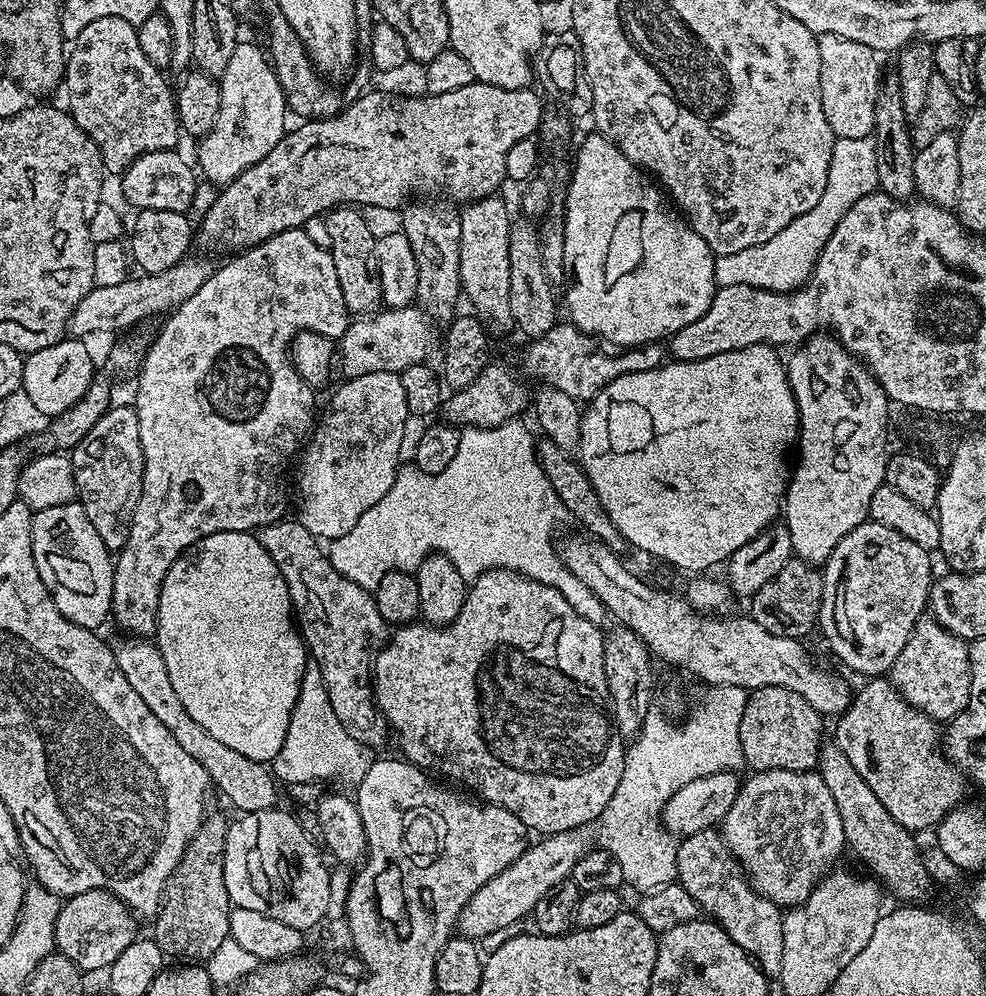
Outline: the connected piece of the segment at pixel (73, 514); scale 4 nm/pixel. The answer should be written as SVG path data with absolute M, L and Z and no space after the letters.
M79 502L50 506L46 510L36 512L32 518L32 549L34 562L38 566L38 574L52 595L54 606L67 620L83 628L99 629L99 624L112 615L112 569L114 567L113 553L108 551L106 542L98 538L98 530L86 518L86 510L82 510Z

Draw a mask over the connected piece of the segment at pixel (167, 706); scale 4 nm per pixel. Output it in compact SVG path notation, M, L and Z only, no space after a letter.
M120 638L124 640L115 641L112 644L112 653L118 662L118 670L126 674L126 682L134 686L134 691L150 706L150 711L158 717L158 722L170 730L170 734L178 741L178 746L206 770L209 781L237 808L237 813L257 812L267 808L277 807L276 788L278 781L272 775L267 763L246 758L246 754L238 754L238 750L230 750L230 746L225 746L218 742L182 706L182 701L178 699L178 694L174 690L174 685L170 683L170 674L166 674L166 662L162 662L162 654L155 643L148 638Z

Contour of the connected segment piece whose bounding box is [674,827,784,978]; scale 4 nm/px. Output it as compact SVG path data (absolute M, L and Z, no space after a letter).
M715 827L704 829L700 833L692 833L683 837L677 843L676 849L678 850L678 866L674 872L675 875L680 875L677 876L678 882L688 891L690 898L694 898L694 902L700 905L701 909L720 927L724 928L726 934L730 934L734 943L742 946L742 950L760 965L760 971L765 976L769 978L779 977L783 944L784 917L782 909L774 902L762 898L752 889L748 877L744 874L744 869L741 868L732 851L726 846L723 835Z

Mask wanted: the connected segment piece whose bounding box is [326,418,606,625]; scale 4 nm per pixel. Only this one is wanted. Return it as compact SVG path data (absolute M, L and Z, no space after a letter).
M507 420L493 428L465 427L454 462L437 476L426 474L415 463L401 463L394 486L383 498L346 534L327 541L326 555L334 570L358 586L374 590L386 574L415 573L427 556L441 552L454 562L465 581L504 568L549 584L582 618L603 625L604 603L561 562L557 545L552 545L556 519L563 517L565 510L536 459L537 441L522 421Z

